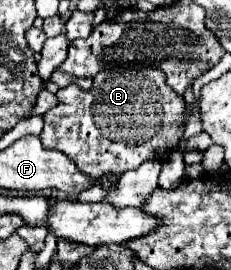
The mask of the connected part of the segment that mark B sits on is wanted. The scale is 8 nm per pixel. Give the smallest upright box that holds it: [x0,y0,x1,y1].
[40,68,186,178]

